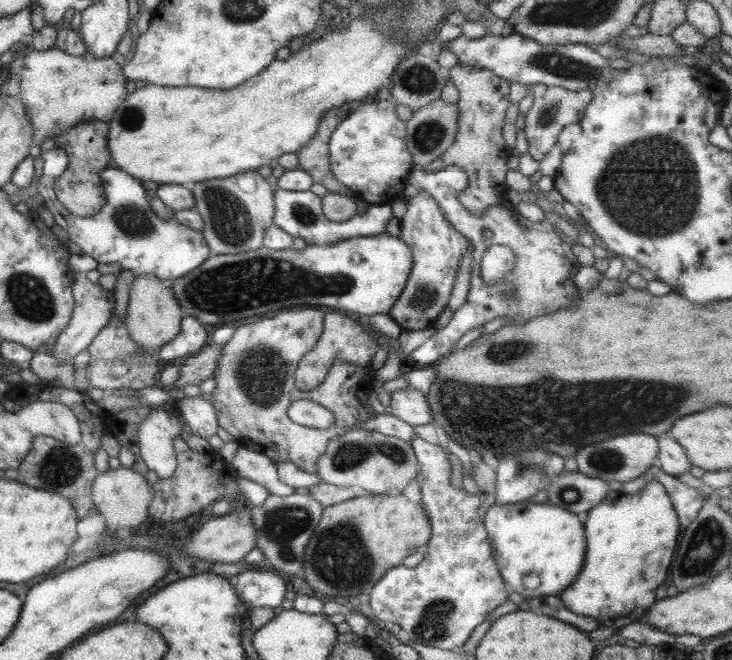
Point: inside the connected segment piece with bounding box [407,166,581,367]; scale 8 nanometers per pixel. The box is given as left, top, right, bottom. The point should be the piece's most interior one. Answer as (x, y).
(541, 281)

